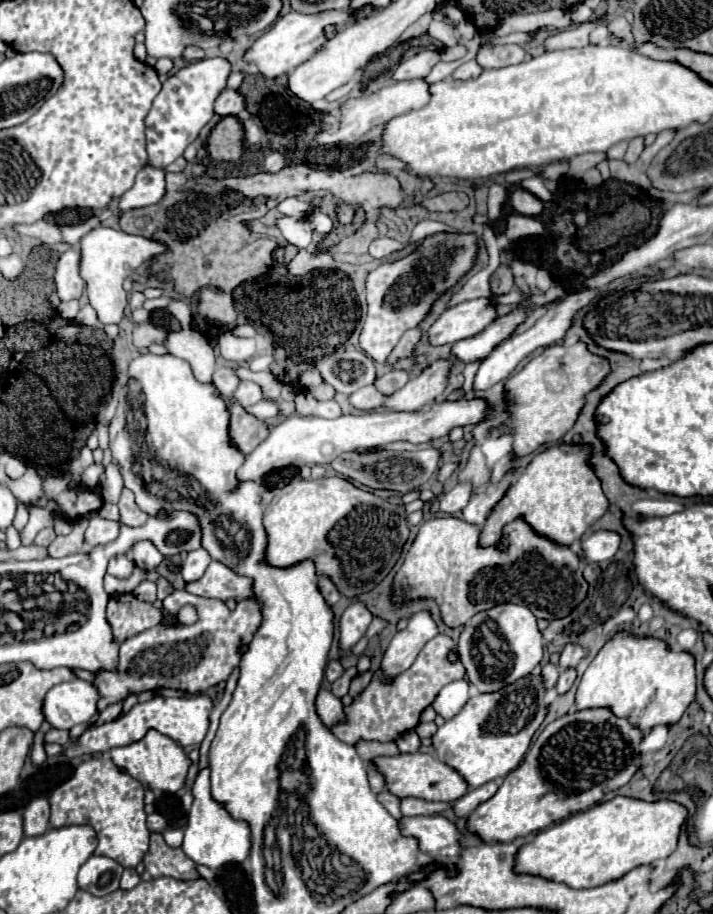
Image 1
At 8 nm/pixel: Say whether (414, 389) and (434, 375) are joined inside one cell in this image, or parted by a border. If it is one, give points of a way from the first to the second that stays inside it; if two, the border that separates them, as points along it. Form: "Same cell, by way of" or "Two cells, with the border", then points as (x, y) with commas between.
Same cell, by way of (427, 387)

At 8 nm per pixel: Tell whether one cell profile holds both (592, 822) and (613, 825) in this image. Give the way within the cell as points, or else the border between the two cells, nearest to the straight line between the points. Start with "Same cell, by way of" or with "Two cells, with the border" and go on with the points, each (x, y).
Same cell, by way of (602, 822)

